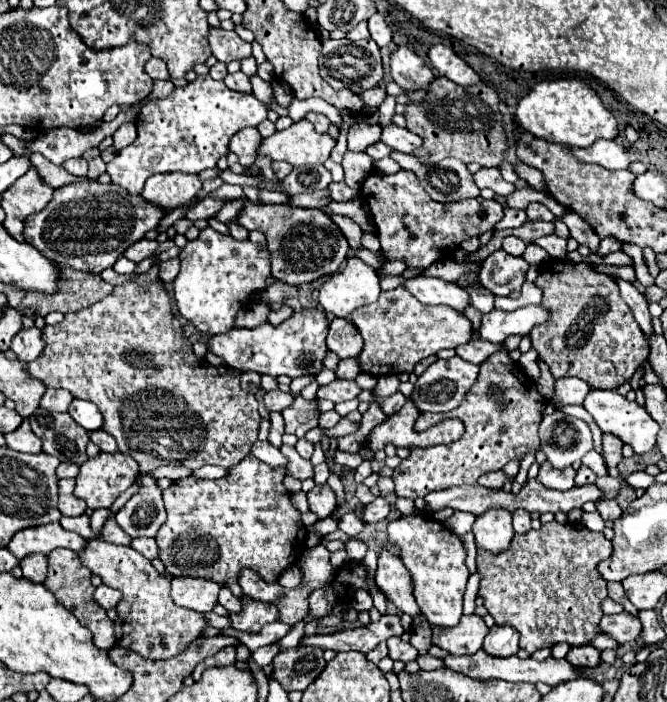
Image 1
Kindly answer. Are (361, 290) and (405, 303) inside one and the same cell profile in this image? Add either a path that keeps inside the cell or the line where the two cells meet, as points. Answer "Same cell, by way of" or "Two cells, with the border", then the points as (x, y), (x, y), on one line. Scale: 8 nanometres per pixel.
Two cells, with the border (349, 318), (349, 316), (356, 309), (358, 309), (358, 307), (363, 307), (364, 305), (369, 305), (378, 301), (381, 291)

